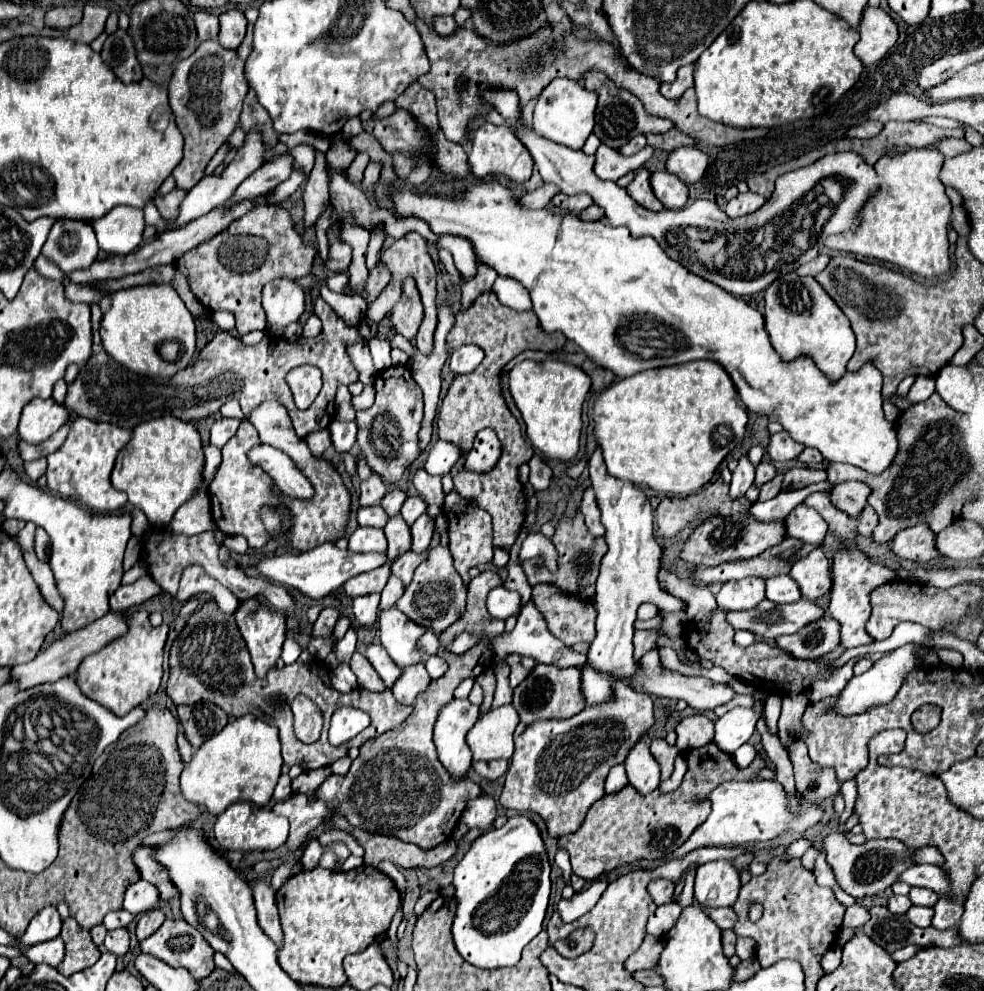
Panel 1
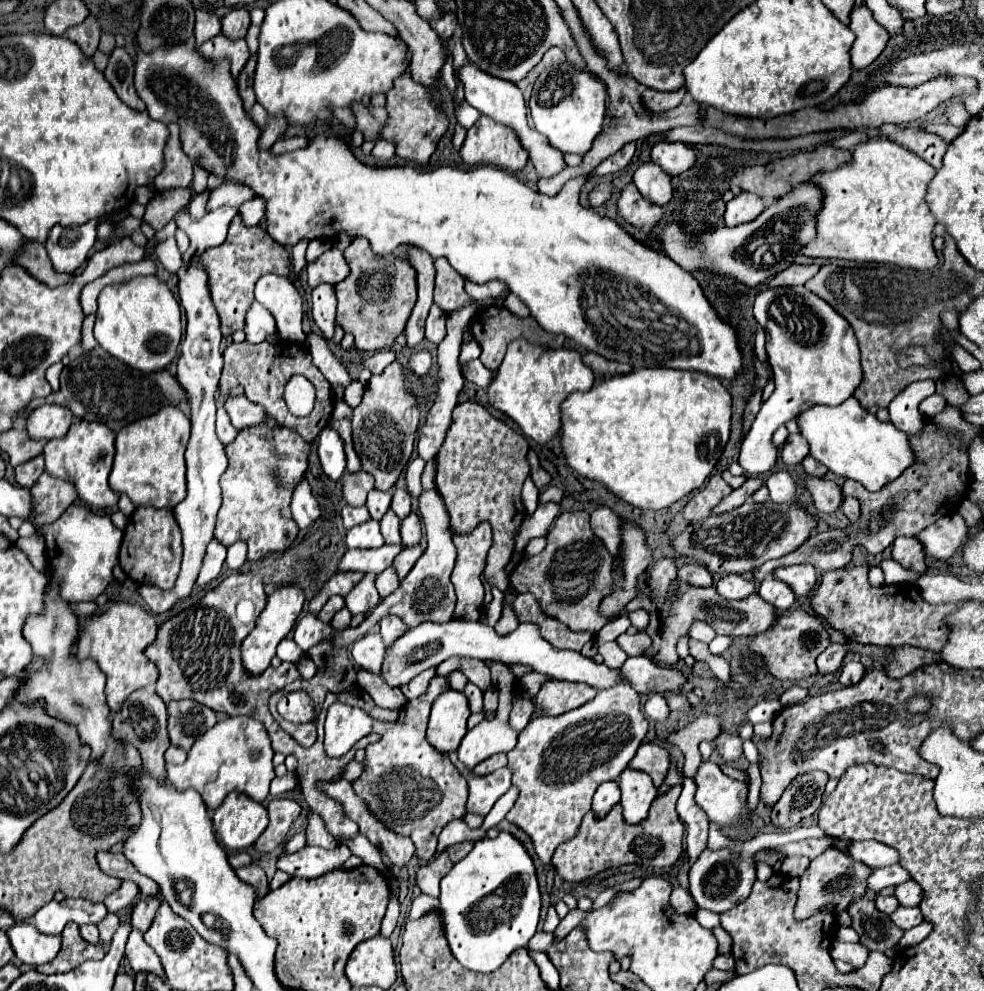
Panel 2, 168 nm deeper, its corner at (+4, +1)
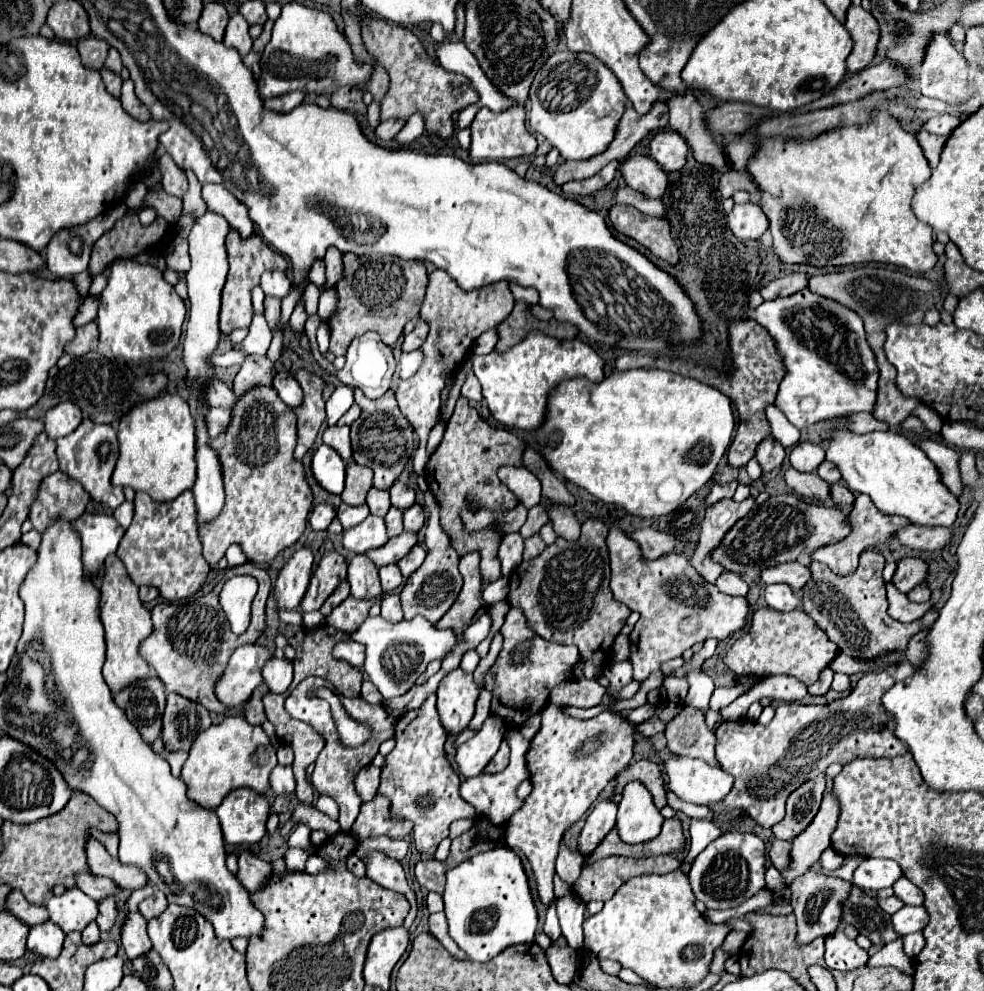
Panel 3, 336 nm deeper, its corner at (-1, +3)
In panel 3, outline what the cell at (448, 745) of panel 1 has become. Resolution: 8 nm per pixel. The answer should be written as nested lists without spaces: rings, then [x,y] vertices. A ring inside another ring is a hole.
[[[462,669],[450,671],[436,689],[438,713],[446,731],[458,733],[464,731],[474,715],[474,705],[480,695],[480,687],[474,683],[474,677]]]

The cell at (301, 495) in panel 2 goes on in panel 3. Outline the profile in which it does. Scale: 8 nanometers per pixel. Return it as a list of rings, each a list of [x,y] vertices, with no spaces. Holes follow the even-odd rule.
[[[322,503],[322,507],[314,507],[314,511],[310,515],[310,527],[314,531],[326,531],[334,517],[336,517],[334,507],[328,503]]]

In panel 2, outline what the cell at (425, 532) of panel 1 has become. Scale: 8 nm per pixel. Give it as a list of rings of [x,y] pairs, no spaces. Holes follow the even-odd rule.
[[[411,513],[401,521],[401,537],[403,537],[405,547],[415,547],[421,543],[423,525],[421,525],[421,517],[417,513]]]

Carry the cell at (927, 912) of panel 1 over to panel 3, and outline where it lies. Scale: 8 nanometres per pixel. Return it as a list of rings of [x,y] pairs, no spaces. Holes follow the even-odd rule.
[[[904,905],[898,913],[892,915],[892,927],[898,935],[908,935],[914,931],[922,931],[928,923],[928,913],[924,907]]]

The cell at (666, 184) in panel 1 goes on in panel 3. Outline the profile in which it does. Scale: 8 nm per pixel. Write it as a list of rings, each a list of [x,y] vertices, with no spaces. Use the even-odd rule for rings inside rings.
[[[630,155],[626,157],[620,167],[620,175],[624,177],[626,185],[646,193],[648,197],[662,197],[668,185],[666,173],[656,165],[654,159],[646,155]]]

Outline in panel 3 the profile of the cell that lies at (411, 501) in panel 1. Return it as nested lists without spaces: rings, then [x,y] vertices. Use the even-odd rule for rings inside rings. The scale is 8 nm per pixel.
[[[394,481],[388,491],[392,495],[392,505],[394,507],[408,509],[410,505],[414,505],[414,489],[408,487],[408,485],[404,485],[402,481]]]

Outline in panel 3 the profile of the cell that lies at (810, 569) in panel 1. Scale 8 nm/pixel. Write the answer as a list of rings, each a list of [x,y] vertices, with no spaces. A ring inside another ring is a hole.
[[[782,563],[776,567],[768,567],[762,571],[760,575],[764,585],[772,585],[772,583],[786,583],[792,587],[794,593],[800,593],[802,585],[806,585],[806,581],[810,579],[810,569],[796,563]]]

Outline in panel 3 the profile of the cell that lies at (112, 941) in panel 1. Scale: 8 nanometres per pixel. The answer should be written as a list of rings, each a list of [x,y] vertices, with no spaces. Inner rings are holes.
[[[104,897],[98,901],[98,917],[96,917],[96,923],[100,927],[100,931],[108,931],[114,921],[118,917],[118,911],[116,911],[116,903],[112,897]]]

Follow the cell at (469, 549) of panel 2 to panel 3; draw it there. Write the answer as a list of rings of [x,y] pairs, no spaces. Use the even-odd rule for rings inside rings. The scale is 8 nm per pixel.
[[[468,553],[460,559],[460,573],[464,577],[464,587],[450,611],[436,623],[438,629],[452,629],[456,635],[462,635],[464,629],[484,613],[478,553]]]

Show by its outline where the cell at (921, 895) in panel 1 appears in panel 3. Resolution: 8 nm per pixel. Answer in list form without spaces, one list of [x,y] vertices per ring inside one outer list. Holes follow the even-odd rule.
[[[900,877],[892,889],[894,889],[894,895],[902,899],[906,905],[922,905],[924,901],[924,893],[914,883],[910,883],[906,877]]]

